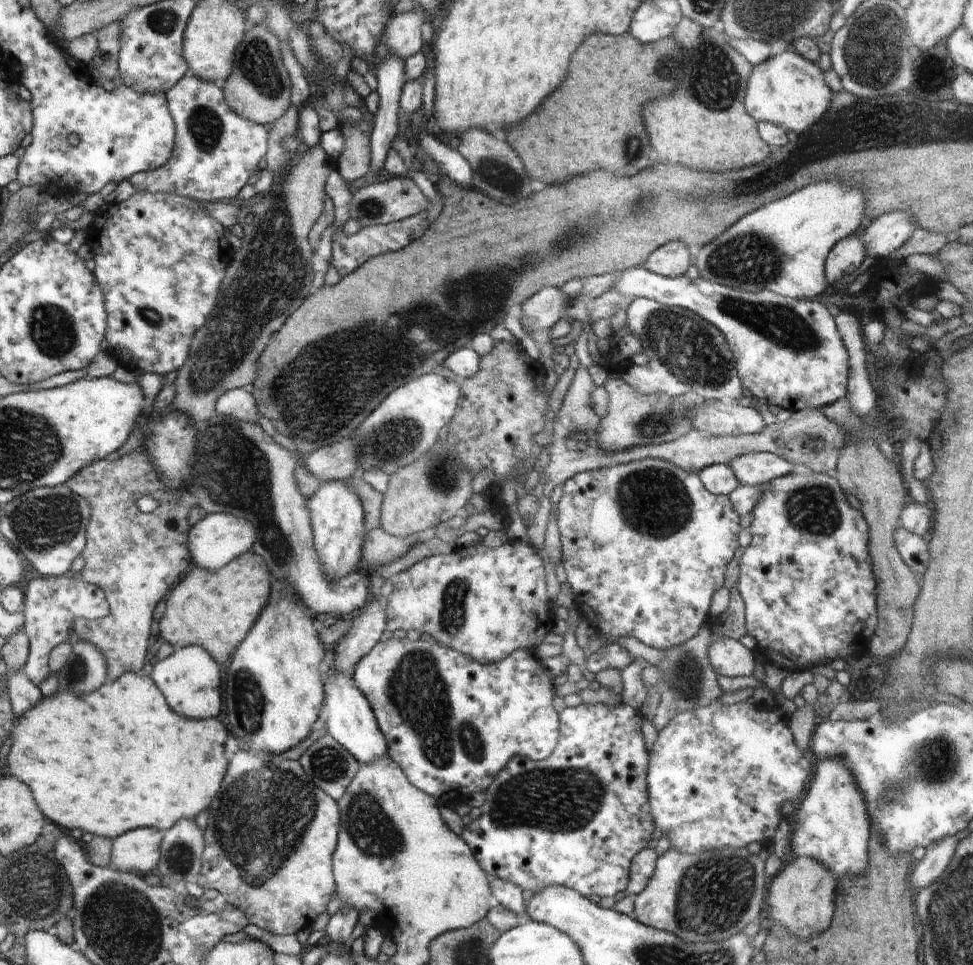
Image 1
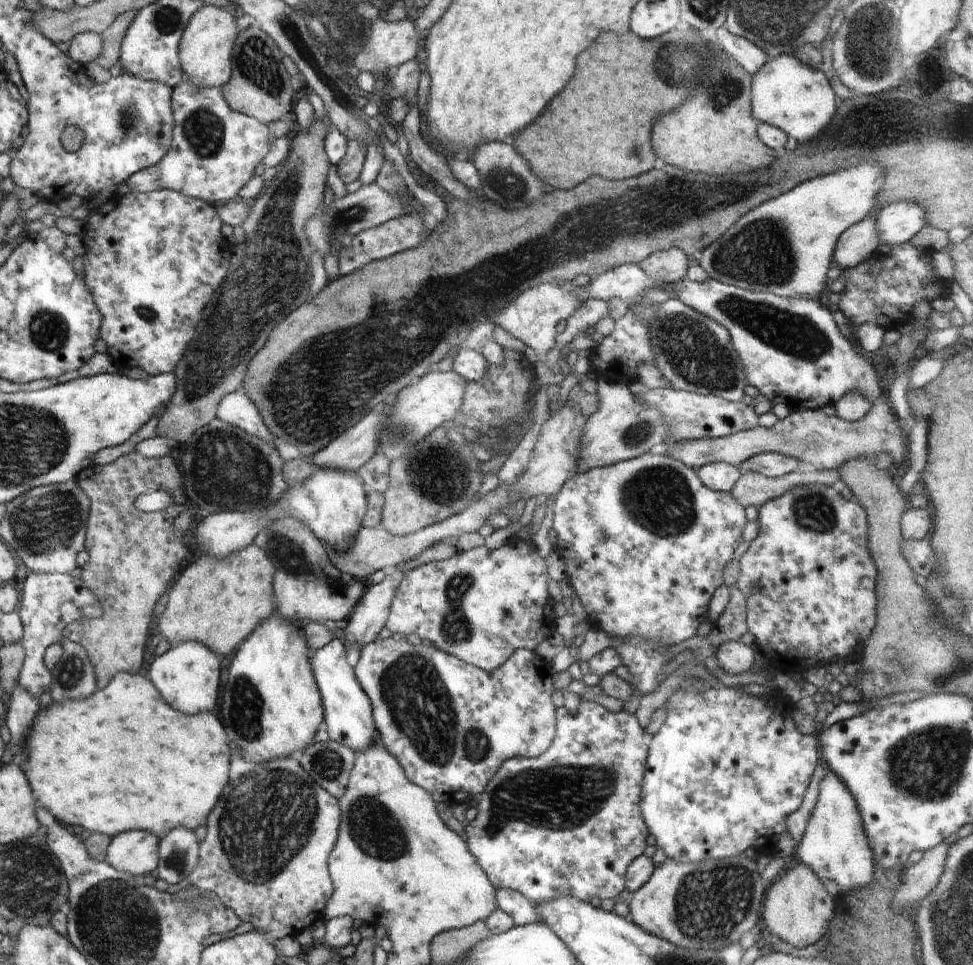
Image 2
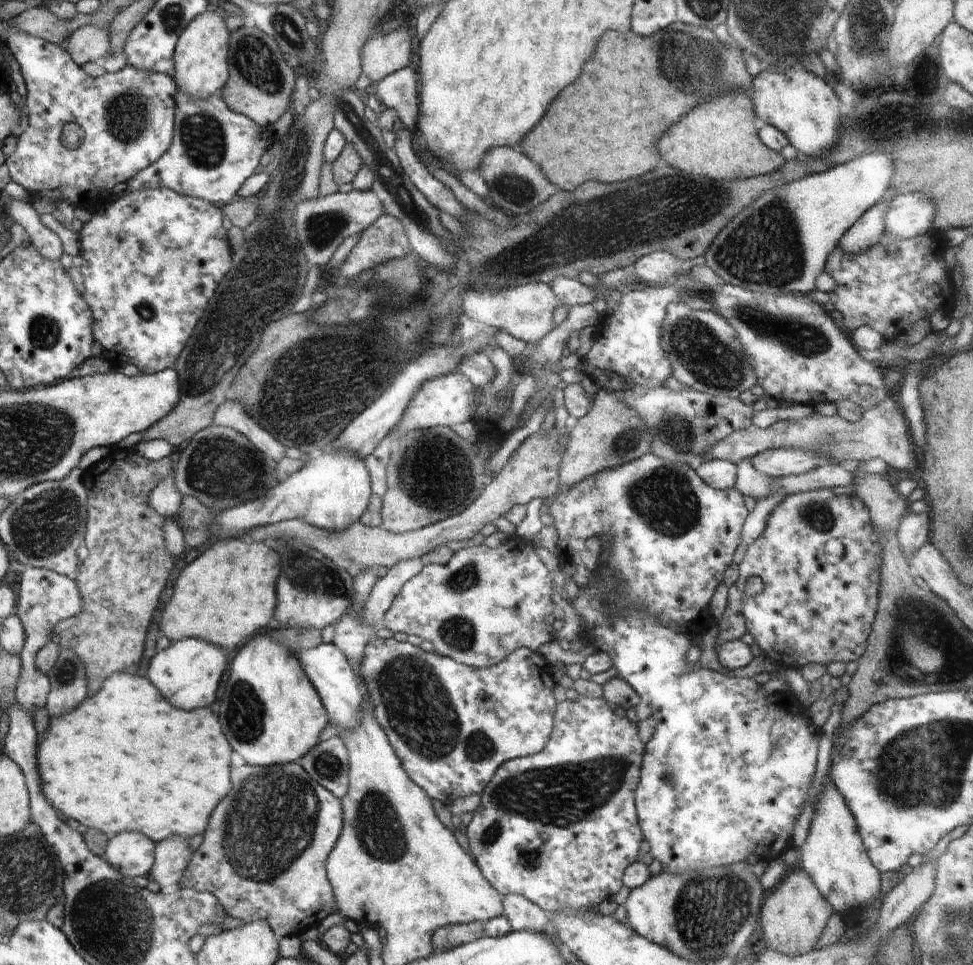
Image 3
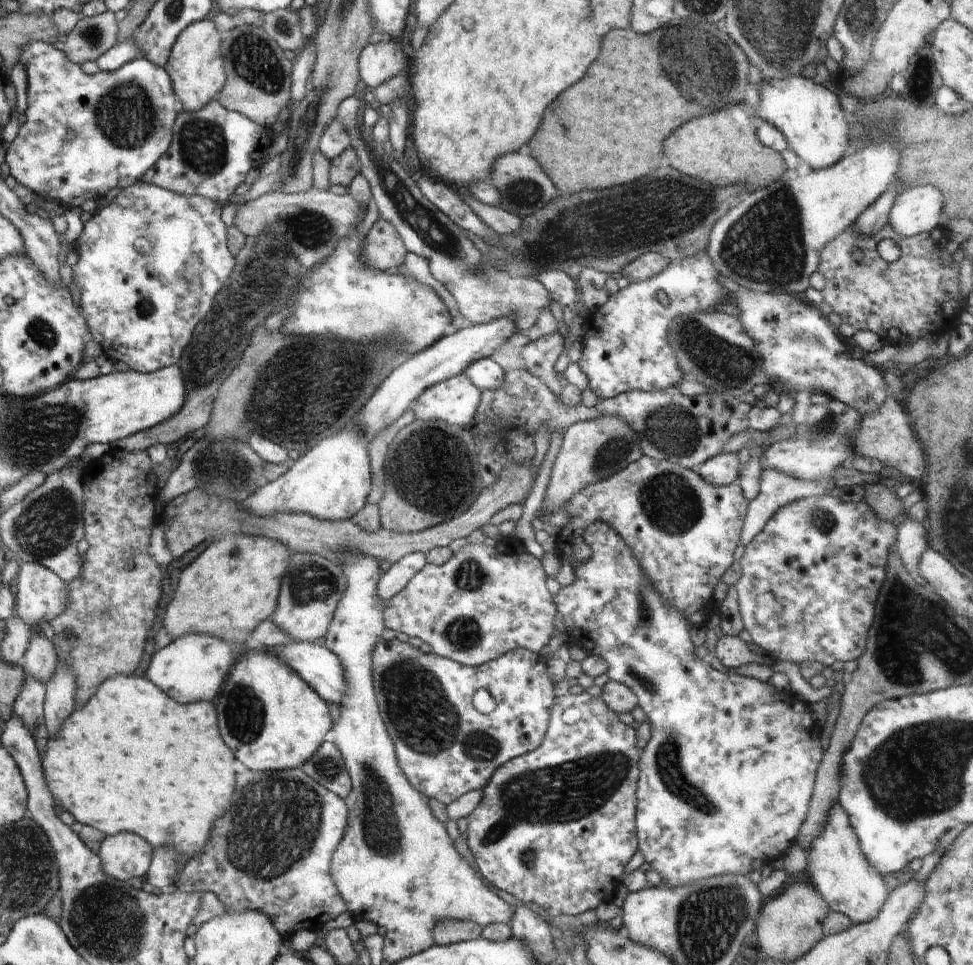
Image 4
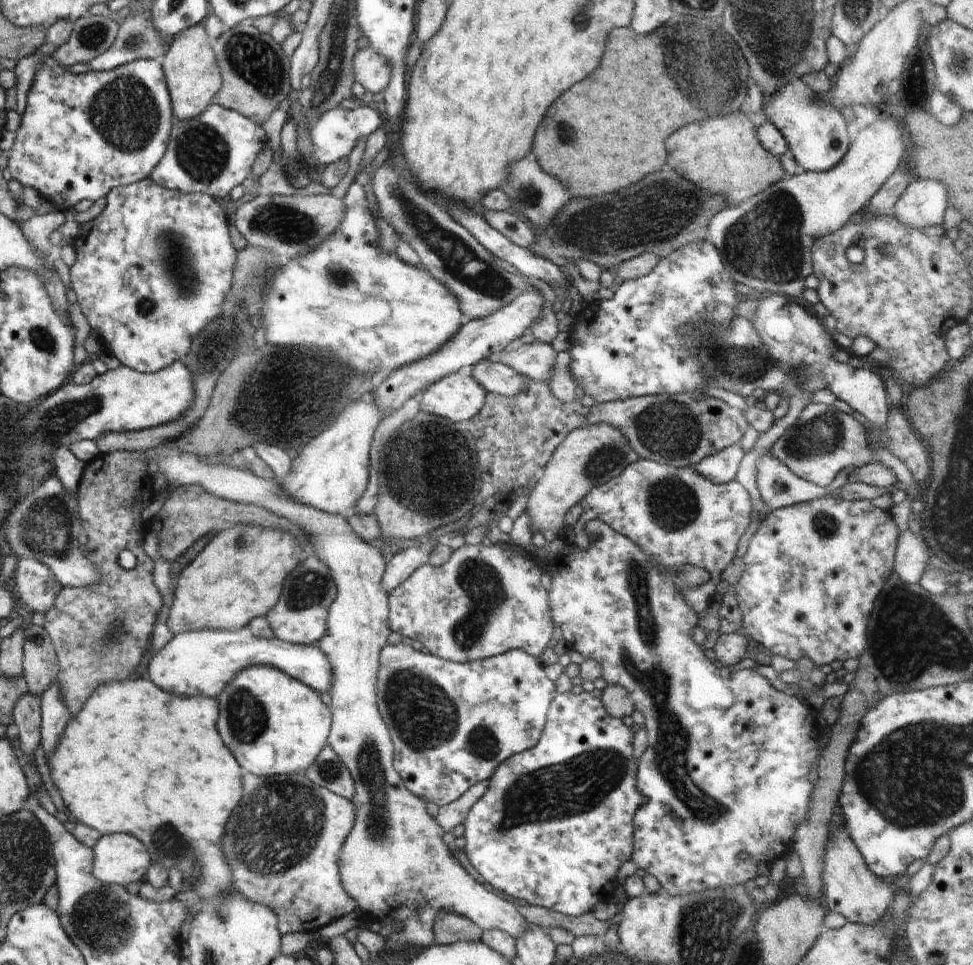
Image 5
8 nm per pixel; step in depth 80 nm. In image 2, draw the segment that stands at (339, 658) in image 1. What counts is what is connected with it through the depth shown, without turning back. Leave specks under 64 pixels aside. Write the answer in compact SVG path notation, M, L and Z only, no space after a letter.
M398 566L388 571L379 584L369 583L360 604L340 627L346 650L361 651L378 638L380 630L385 627L392 599L405 572Z

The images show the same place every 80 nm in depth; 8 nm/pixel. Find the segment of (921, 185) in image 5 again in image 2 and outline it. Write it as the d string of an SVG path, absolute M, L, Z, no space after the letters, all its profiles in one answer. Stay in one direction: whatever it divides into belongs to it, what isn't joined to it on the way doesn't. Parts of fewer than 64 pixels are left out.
M912 201L892 203L875 212L882 249L908 243L926 225L925 210Z

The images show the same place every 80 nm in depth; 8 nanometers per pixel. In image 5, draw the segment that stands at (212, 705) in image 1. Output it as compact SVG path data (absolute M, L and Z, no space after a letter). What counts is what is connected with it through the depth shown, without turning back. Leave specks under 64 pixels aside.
M204 629L174 635L159 651L153 652L148 663L150 680L162 690L178 696L204 694L210 698L220 696L234 677L250 665L270 665L312 687L318 694L333 688L334 666L320 648L313 645L297 645L280 639L259 639L252 633L215 631Z

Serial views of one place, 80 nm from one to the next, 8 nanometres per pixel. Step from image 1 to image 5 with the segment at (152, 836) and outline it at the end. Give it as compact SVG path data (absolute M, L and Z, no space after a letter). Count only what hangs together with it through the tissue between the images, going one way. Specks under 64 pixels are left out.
M126 833L101 835L92 848L94 858L92 874L104 884L117 884L126 886L129 882L144 880L148 875L152 862L150 850L139 838Z

